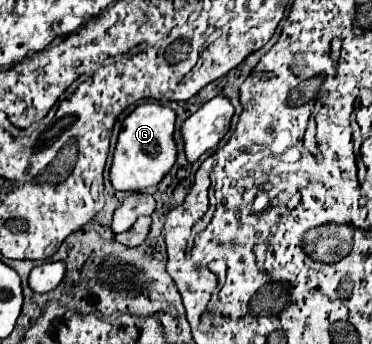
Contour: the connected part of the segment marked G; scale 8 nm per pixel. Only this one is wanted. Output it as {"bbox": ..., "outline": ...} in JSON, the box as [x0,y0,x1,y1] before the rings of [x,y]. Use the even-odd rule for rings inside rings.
{"bbox":[109,103,175,191],"outline":[[[141,103],[125,119],[117,145],[113,151],[113,161],[109,169],[109,179],[115,191],[143,191],[157,185],[175,163],[175,111],[159,103]]]}

